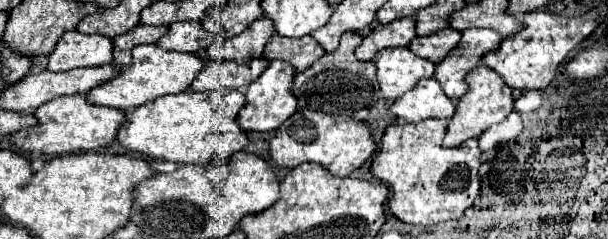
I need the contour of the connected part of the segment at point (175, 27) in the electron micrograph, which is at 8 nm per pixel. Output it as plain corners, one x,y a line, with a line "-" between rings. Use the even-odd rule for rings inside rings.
173,22
163,38
157,40
157,46
163,50
177,50
177,52
197,52
205,50
215,42
217,36
205,32
199,22

